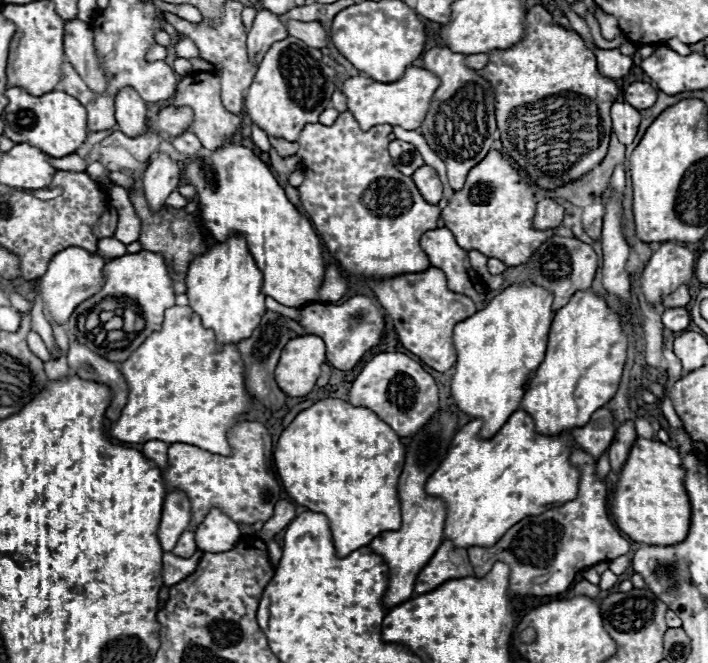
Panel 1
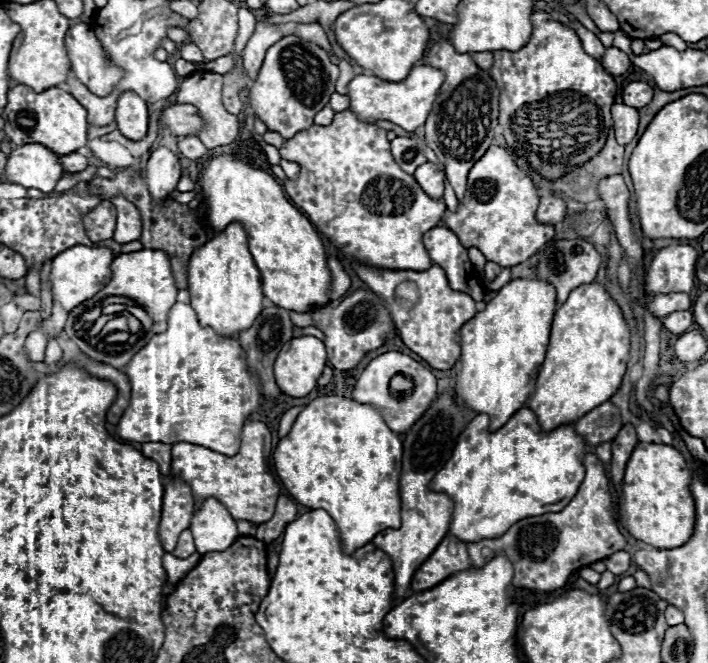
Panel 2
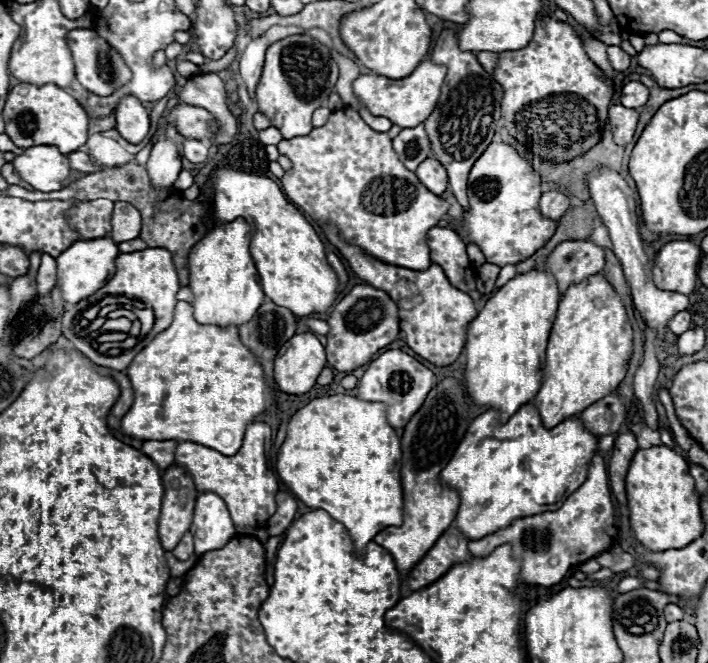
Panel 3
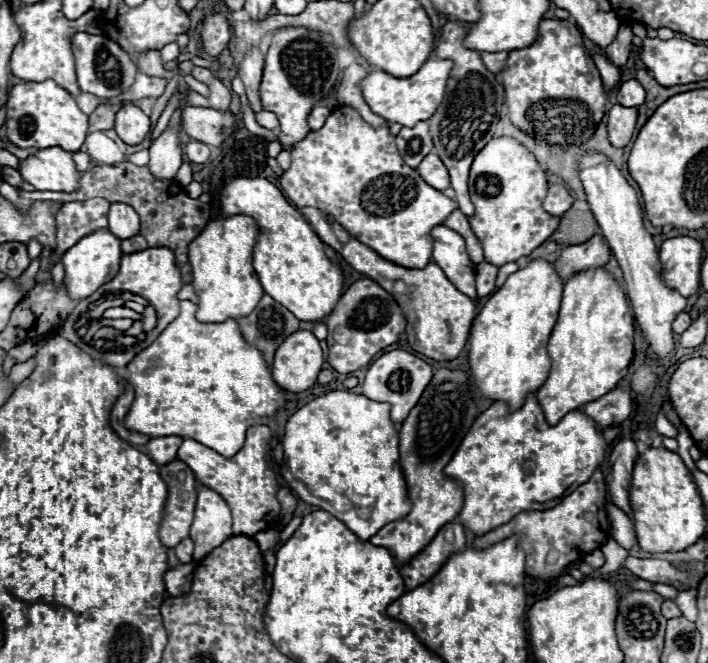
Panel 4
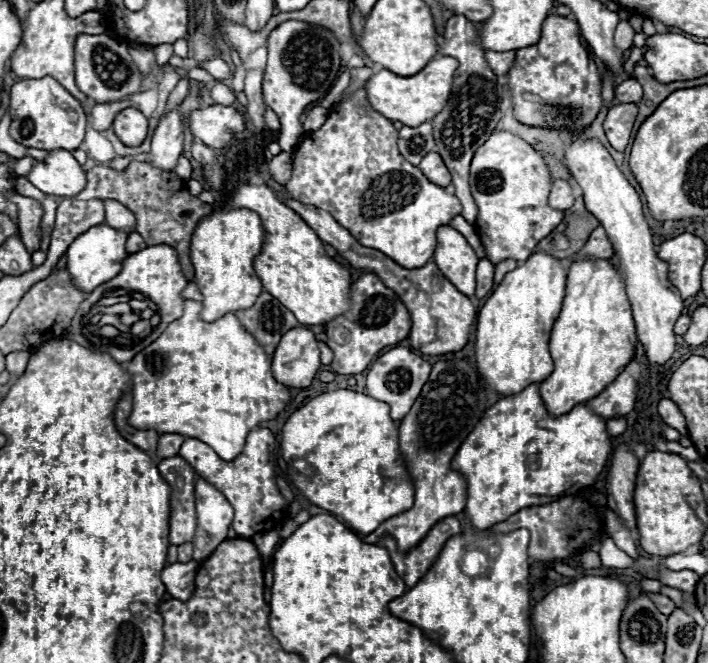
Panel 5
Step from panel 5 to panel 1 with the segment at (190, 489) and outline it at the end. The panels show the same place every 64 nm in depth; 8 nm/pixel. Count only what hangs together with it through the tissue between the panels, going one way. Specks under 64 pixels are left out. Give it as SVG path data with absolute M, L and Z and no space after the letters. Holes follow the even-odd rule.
M168 492L158 528L158 540L164 552L170 552L176 546L180 534L188 528L188 524L190 524L188 498L184 498L184 494L180 492Z

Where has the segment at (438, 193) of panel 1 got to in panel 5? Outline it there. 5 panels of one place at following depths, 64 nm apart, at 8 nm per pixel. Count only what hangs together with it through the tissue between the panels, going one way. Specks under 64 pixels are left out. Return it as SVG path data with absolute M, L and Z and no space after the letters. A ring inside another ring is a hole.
M436 152L428 154L428 156L420 162L420 166L418 166L418 168L420 168L420 170L422 170L422 174L424 174L432 184L436 184L436 186L446 188L446 186L450 184L450 180L452 180L452 176L450 176L448 168L444 166L442 158L440 158Z

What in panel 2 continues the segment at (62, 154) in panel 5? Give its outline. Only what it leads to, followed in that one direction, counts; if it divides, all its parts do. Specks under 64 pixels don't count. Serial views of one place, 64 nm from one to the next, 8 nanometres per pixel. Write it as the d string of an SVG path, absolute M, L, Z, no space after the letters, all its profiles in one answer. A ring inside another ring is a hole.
M36 144L16 146L6 158L4 168L4 180L8 184L38 188L42 192L52 192L62 174L64 170L58 164L58 156Z

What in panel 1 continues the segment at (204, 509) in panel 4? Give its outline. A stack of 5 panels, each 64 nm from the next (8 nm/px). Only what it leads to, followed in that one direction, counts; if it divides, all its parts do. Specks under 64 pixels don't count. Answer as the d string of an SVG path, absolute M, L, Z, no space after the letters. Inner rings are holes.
M212 510L196 530L196 544L202 552L228 552L236 546L242 532L236 522L232 522L220 510Z

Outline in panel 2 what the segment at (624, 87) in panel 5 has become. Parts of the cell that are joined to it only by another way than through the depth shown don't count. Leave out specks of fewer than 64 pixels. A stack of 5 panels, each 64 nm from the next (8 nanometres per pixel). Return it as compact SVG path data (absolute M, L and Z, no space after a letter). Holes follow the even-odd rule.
M630 82L624 92L622 92L624 104L628 106L636 106L636 108L644 108L648 106L648 102L652 102L654 98L654 88L646 82Z

